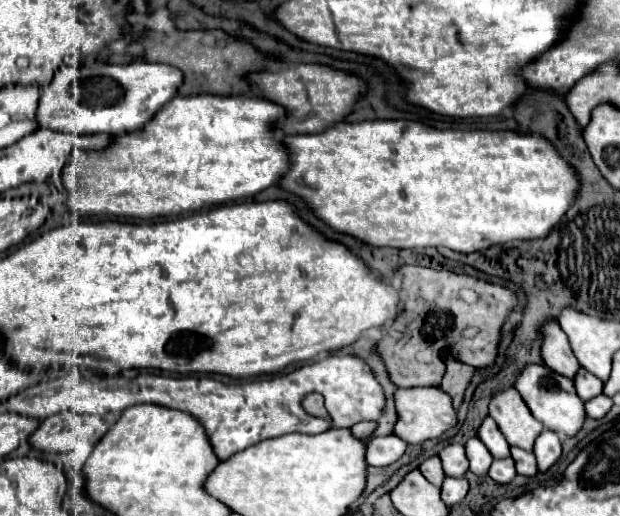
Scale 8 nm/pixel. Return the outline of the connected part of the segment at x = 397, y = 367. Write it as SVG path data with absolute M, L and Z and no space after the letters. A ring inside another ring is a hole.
M414 265L402 267L400 273L404 275L404 291L406 283L412 283L412 289L408 289L410 299L408 303L404 301L404 311L396 321L382 329L378 343L378 351L398 387L438 387L444 375L442 351L446 347L452 349L456 359L478 369L496 363L502 325L512 309L520 305L520 291L516 287ZM430 283L432 291L426 289Z

